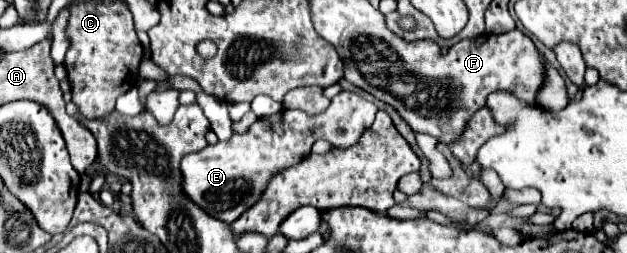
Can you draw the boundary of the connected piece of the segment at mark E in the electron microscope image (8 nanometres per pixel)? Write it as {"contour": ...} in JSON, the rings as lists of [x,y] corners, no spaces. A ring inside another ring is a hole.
{"contour":[[[340,92],[332,98],[330,108],[318,116],[306,116],[300,110],[282,110],[274,116],[260,118],[248,128],[248,132],[234,134],[228,142],[218,142],[200,152],[186,154],[180,162],[182,192],[204,212],[210,212],[210,216],[222,222],[232,222],[254,204],[256,196],[276,172],[306,158],[318,138],[328,140],[338,148],[356,144],[360,134],[374,122],[376,110],[378,108],[372,102],[358,94]]]}

